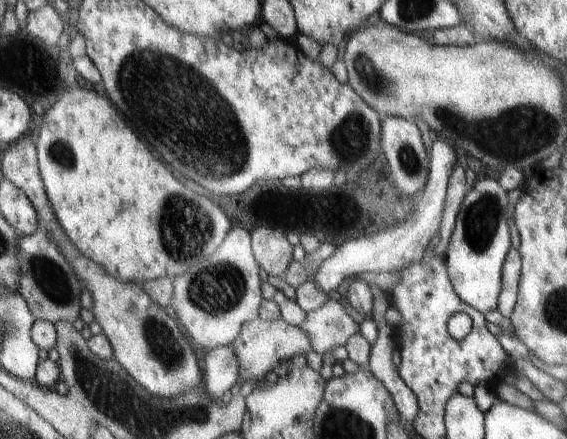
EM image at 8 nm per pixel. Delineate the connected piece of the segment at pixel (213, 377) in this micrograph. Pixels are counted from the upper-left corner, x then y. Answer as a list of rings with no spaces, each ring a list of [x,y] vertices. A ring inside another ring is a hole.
[[[231,345],[207,349],[206,354],[201,389],[207,389],[214,399],[221,399],[224,392],[238,382],[239,364]]]

